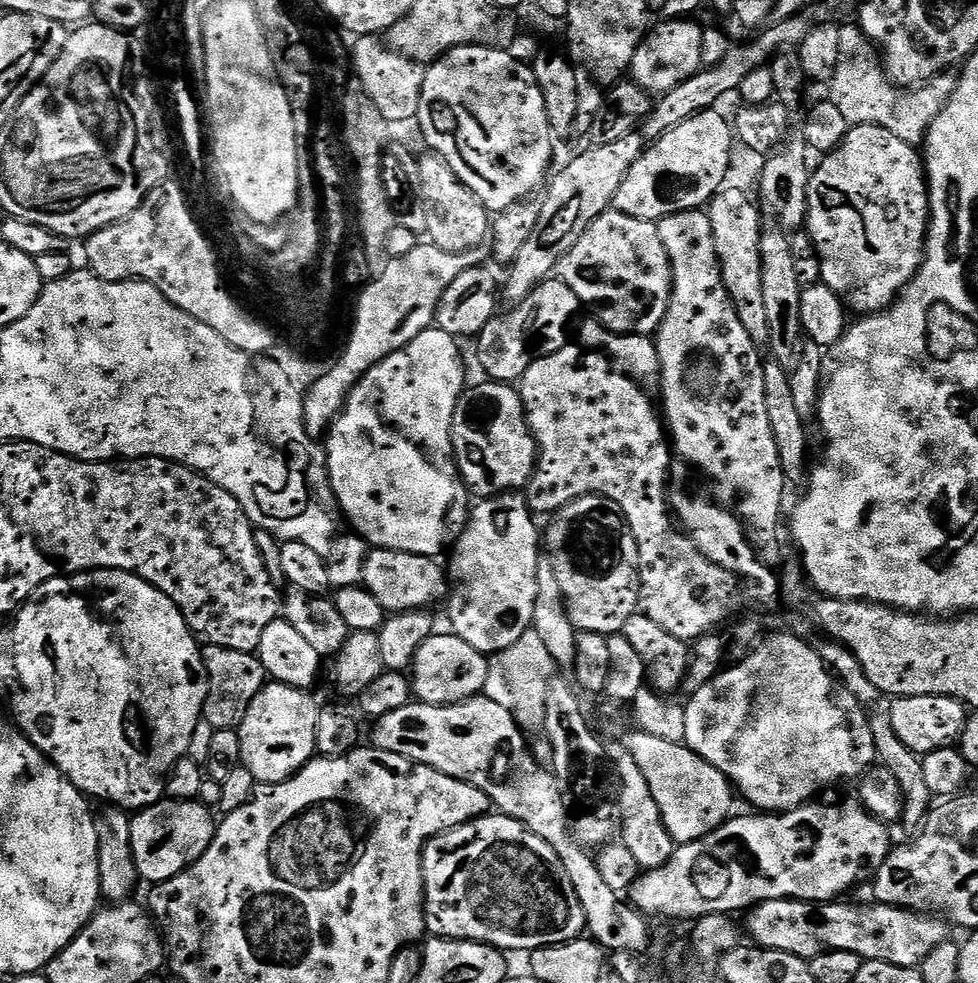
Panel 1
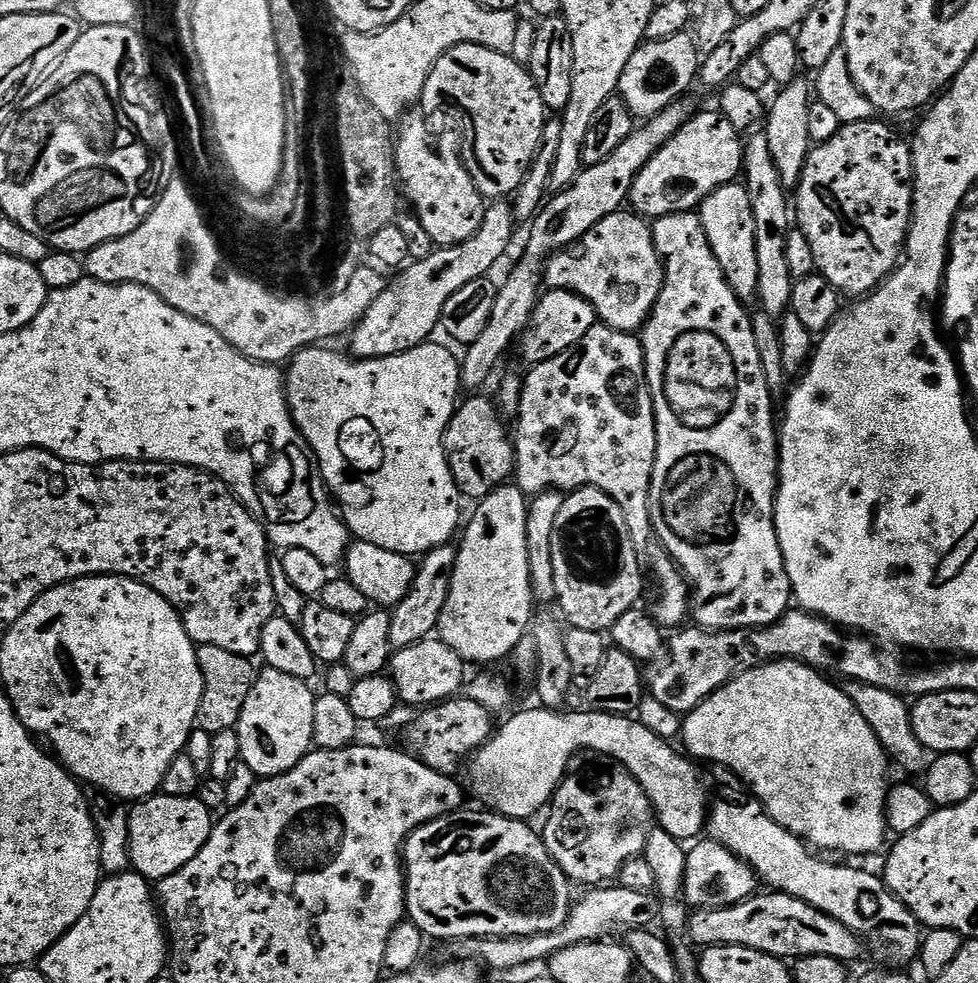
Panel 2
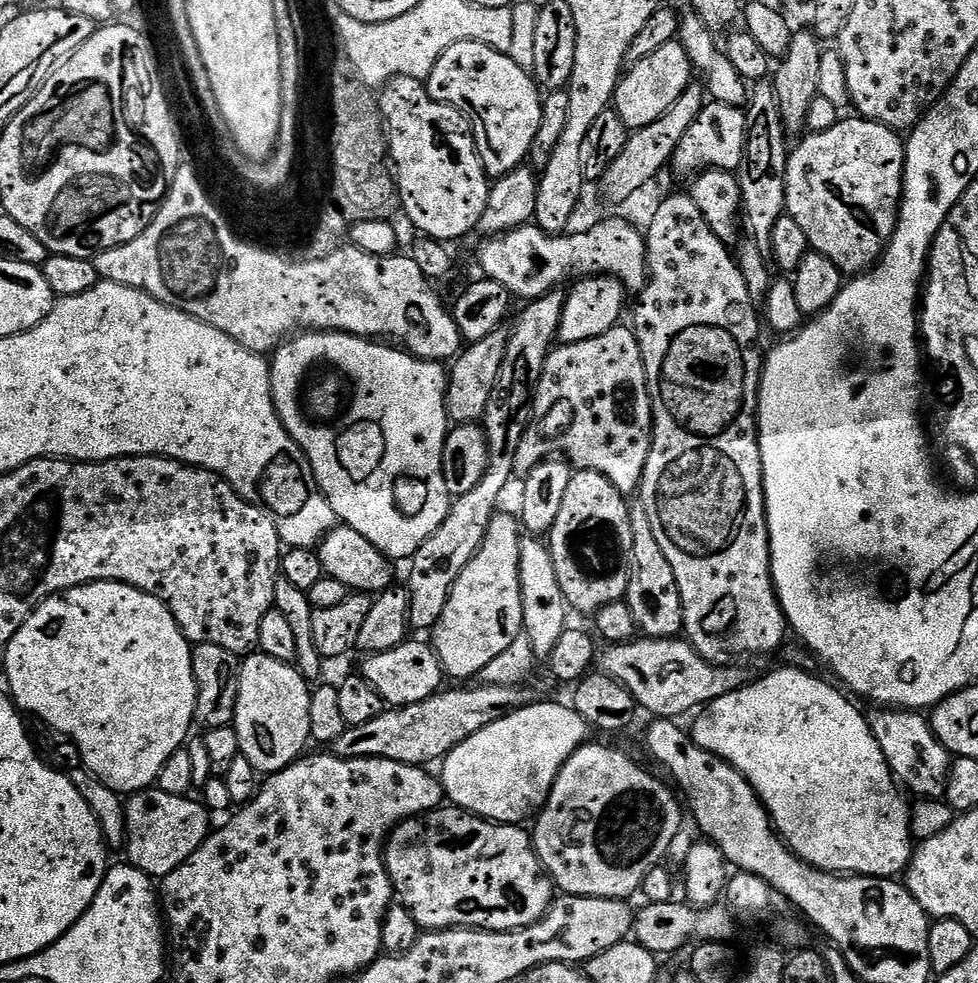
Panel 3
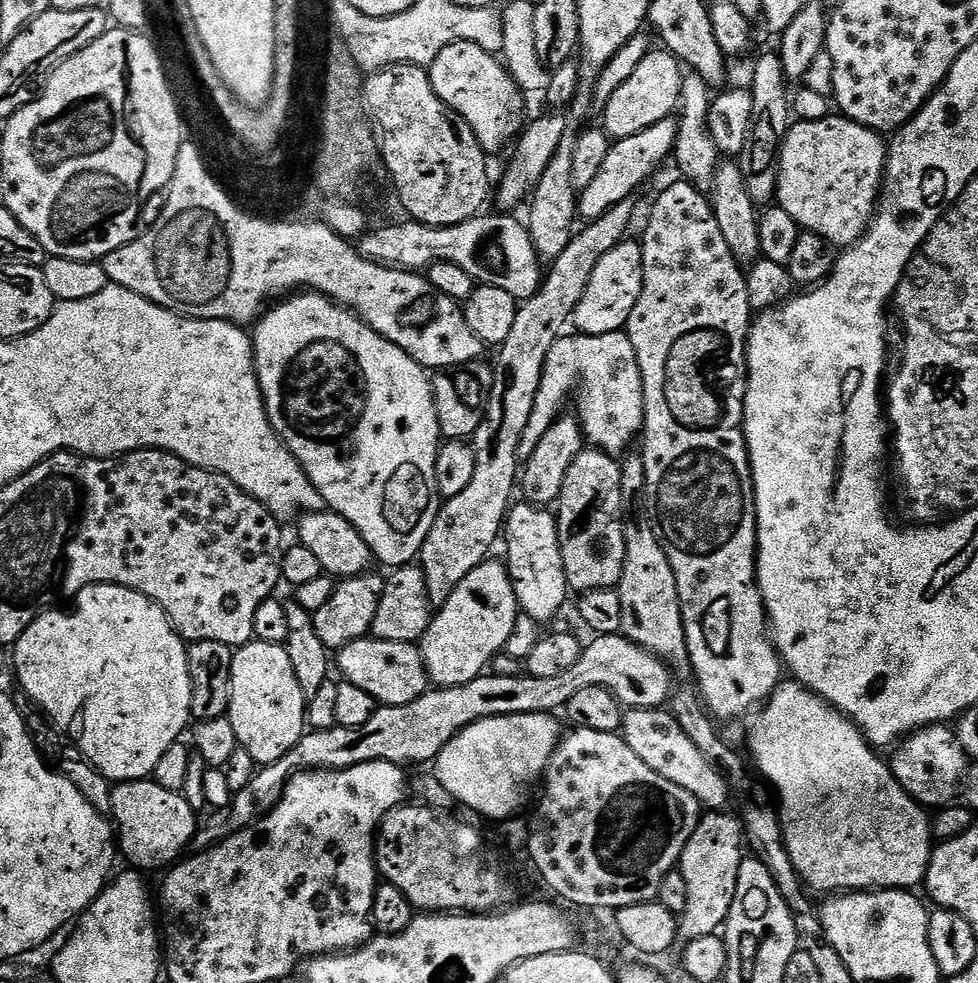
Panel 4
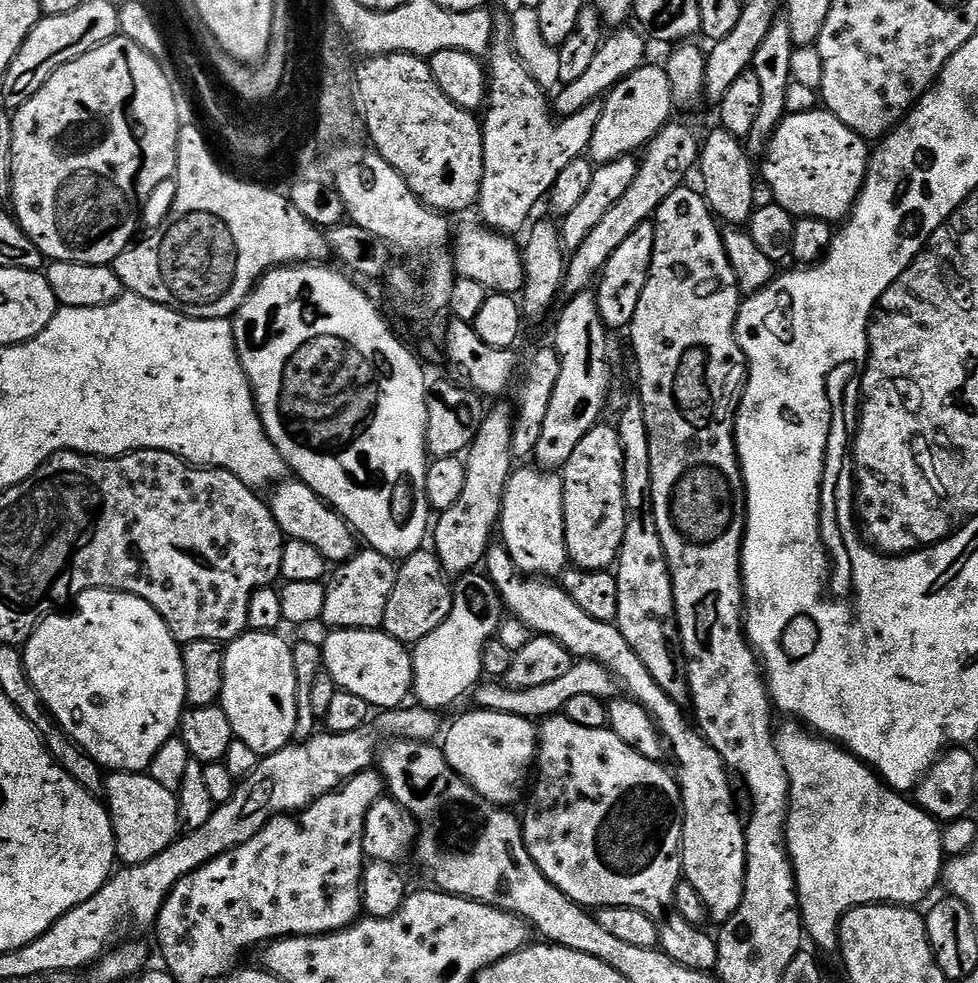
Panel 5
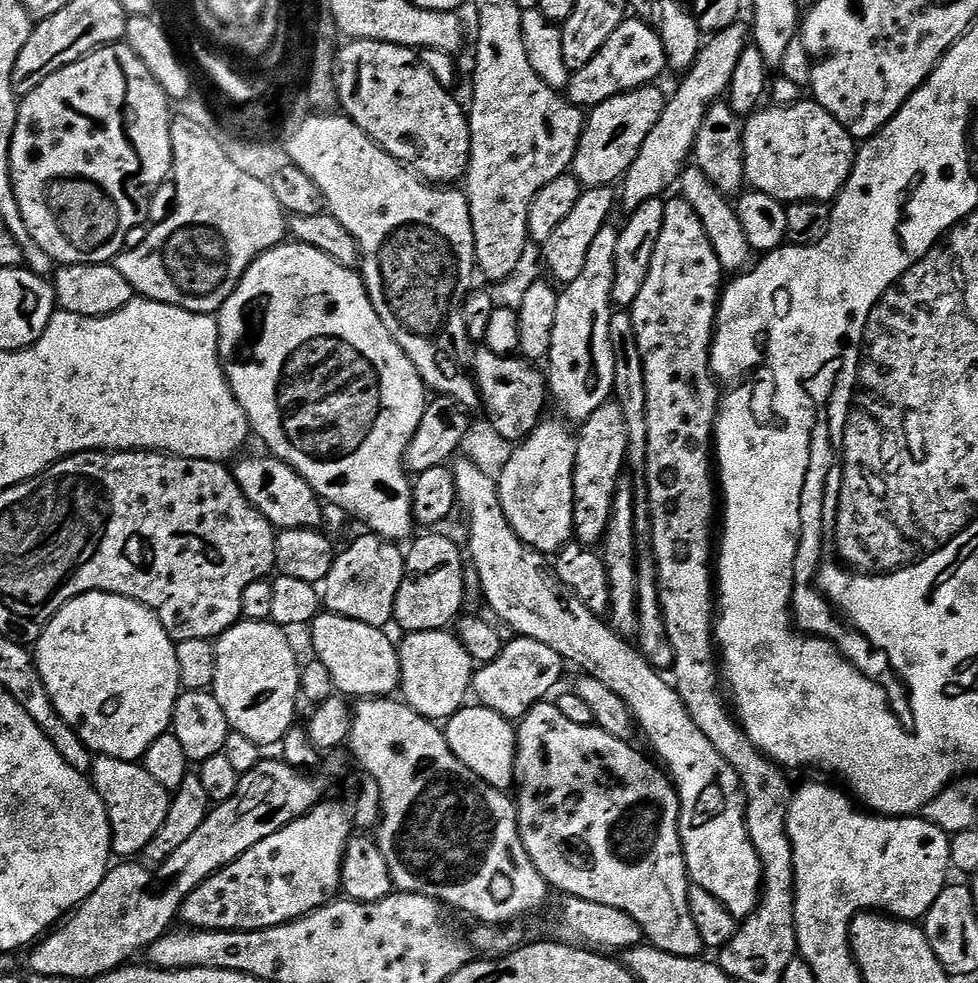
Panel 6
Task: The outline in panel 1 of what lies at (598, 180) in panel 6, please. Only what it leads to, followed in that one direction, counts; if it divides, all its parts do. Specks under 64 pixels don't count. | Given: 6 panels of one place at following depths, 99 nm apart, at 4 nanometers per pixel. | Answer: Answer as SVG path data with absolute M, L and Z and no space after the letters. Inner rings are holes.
M695 19L664 20L653 27L641 40L632 59L631 79L649 94L663 94L674 90L686 78L701 71L702 34L704 28L696 25ZM656 28L656 29L655 29ZM656 92L656 93L655 93Z

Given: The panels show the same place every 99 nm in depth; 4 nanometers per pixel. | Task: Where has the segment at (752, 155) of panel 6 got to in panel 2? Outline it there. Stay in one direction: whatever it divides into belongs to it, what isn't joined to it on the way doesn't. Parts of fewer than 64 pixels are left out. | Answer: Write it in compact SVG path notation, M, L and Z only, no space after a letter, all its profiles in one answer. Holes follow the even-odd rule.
M869 118L862 122L854 122L840 127L838 134L830 138L830 142L815 145L806 158L806 166L800 175L800 185L794 190L794 220L806 234L810 242L810 250L814 250L816 272L825 276L837 292L845 297L863 298L876 291L893 272L896 271L908 243L908 228L912 225L912 189L914 187L914 173L912 170L912 149L907 139L903 140L894 129L880 120Z

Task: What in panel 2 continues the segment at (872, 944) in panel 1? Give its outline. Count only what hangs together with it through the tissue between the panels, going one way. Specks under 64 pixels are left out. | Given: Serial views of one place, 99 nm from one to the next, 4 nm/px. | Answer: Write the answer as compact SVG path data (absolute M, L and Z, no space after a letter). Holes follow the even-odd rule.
M768 890L765 893L765 896L753 894L738 904L731 904L729 908L701 908L693 911L686 929L687 935L692 935L691 943L699 946L750 946L750 950L762 950L762 954L781 958L829 956L853 962L863 954L865 941L842 926L842 922L784 892Z

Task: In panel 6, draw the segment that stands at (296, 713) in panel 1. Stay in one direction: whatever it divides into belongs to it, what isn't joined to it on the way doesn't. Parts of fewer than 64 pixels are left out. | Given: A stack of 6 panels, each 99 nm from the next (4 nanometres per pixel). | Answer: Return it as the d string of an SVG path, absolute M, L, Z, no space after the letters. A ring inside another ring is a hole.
M241 619L240 623L226 630L215 641L216 669L211 691L215 692L218 702L228 719L228 727L238 734L246 734L250 742L261 746L279 745L294 725L296 700L300 696L300 666L294 660L293 651L286 643L282 628L271 620L254 622Z

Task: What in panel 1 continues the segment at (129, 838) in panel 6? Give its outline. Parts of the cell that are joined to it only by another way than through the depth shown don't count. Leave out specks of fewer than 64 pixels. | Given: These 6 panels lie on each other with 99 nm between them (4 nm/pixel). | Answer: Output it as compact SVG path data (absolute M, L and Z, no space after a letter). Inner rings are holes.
M161 799L160 803L152 804L149 808L141 808L132 816L132 829L130 830L130 842L134 842L134 862L140 871L141 881L149 885L159 886L165 880L174 878L179 872L185 872L187 868L210 846L210 842L216 833L217 821L212 820L213 814L203 804L196 800L169 800Z

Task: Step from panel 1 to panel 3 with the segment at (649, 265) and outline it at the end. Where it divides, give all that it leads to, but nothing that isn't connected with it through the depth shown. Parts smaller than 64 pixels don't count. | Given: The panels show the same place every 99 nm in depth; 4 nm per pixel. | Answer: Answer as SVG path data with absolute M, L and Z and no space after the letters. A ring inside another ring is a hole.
M612 216L609 220L600 220L593 228L585 232L567 234L549 234L537 228L535 223L524 224L498 236L488 236L476 252L476 260L485 277L498 282L513 297L521 296L521 301L537 300L548 292L557 289L567 276L587 278L589 276L614 276L619 284L624 285L629 293L639 293L648 279L648 242L643 231L640 232L628 220Z

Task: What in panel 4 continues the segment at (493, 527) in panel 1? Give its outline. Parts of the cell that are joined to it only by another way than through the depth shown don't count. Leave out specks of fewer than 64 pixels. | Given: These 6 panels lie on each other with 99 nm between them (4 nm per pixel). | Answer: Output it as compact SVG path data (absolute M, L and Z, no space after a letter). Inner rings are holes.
M492 563L479 564L477 568L470 570L470 574L466 574L466 578L462 578L462 582L458 582L454 594L450 594L447 602L433 615L423 640L419 641L418 647L424 655L428 679L436 688L453 688L470 682L481 675L497 655L505 651L507 640L514 630L518 605L507 567L503 563Z

